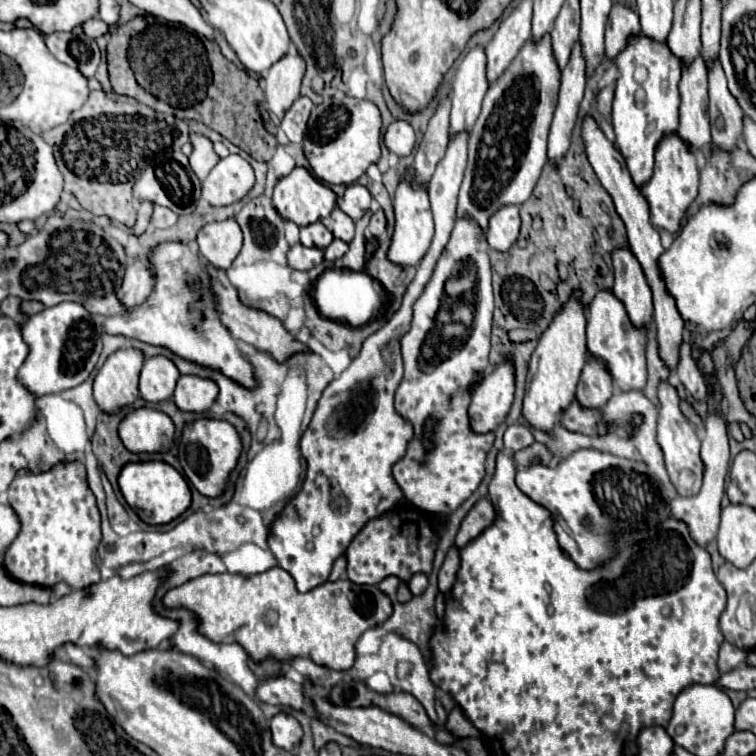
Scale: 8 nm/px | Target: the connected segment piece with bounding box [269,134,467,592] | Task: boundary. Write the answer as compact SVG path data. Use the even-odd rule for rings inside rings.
M459 134L447 146L445 156L437 164L437 170L429 182L429 202L431 202L431 212L435 220L435 236L433 236L429 252L425 254L425 258L421 260L417 268L413 282L407 286L401 308L375 334L371 334L363 342L359 356L353 358L351 366L341 374L341 378L333 380L325 388L317 404L315 416L309 428L301 436L301 452L303 452L303 458L307 460L307 476L305 476L301 492L285 506L277 522L273 522L271 536L269 536L269 550L275 554L279 566L293 576L299 592L309 592L315 586L327 582L333 562L341 556L341 552L345 552L349 540L353 540L353 536L361 530L361 524L377 516L377 512L387 512L389 508L395 508L403 500L403 492L393 478L393 466L405 456L407 446L413 440L413 424L405 420L401 414L397 414L393 408L393 394L403 378L403 360L401 360L399 344L401 344L401 338L411 330L413 304L423 294L427 282L433 276L437 260L449 242L449 236L455 224L455 208L457 208L457 196L459 196L459 186L463 180L465 164L467 164L467 134Z

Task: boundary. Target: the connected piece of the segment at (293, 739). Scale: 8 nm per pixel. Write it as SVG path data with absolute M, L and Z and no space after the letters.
M289 714L273 716L271 722L269 722L269 728L271 728L271 734L273 734L273 744L283 748L283 750L297 748L301 738L303 738L301 724Z

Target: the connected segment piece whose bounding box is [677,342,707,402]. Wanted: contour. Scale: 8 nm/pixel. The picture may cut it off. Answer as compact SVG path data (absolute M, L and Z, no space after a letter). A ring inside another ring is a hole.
M683 342L681 346L681 362L679 362L679 380L683 382L685 390L697 400L697 402L703 402L707 398L707 386L705 386L705 380L703 380L703 374L699 372L695 360L689 356L689 344Z

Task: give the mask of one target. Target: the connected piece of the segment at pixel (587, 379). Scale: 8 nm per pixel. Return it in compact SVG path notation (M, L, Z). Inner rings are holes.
M591 356L583 366L581 382L577 386L579 406L601 410L613 396L611 390L613 390L613 380L611 380L605 364L601 364L601 360Z

